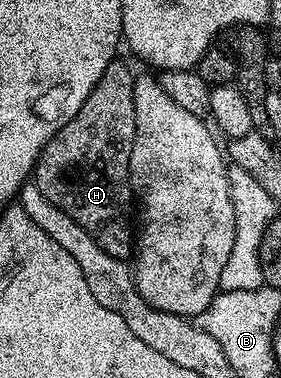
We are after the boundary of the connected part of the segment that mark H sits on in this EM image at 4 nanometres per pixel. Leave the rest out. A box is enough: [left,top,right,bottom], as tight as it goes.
[34,61,136,261]

